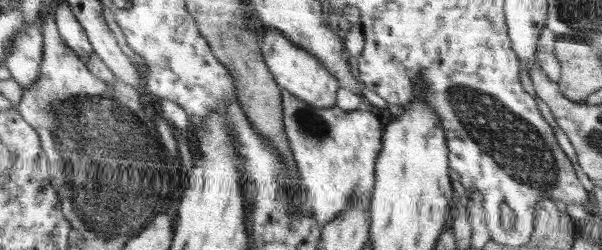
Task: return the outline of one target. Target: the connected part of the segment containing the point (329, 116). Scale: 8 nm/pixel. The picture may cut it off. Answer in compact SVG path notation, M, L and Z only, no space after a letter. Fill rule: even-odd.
M283 88L281 98L285 132L301 174L300 180L306 187L312 217L324 225L358 202L370 210L376 179L375 163L382 145L382 125L376 115L363 106L352 111L335 105L319 108Z

